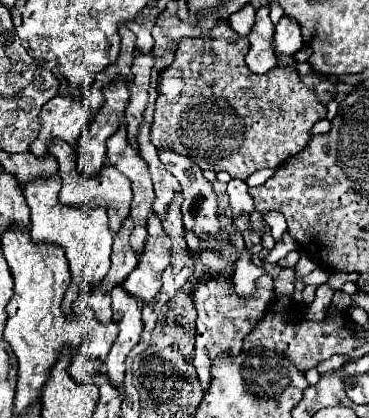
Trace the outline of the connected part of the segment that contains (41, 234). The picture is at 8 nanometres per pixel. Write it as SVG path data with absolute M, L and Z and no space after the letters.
M58 174L48 178L34 178L26 184L24 196L32 212L32 226L30 234L34 242L50 242L56 246L62 246L66 252L66 260L70 266L72 282L64 294L62 310L64 314L72 316L72 304L80 296L80 286L96 286L100 280L104 280L108 268L110 268L110 248L112 248L112 230L108 226L106 208L82 208L82 206L64 206L58 200L58 192L62 188L62 180Z

